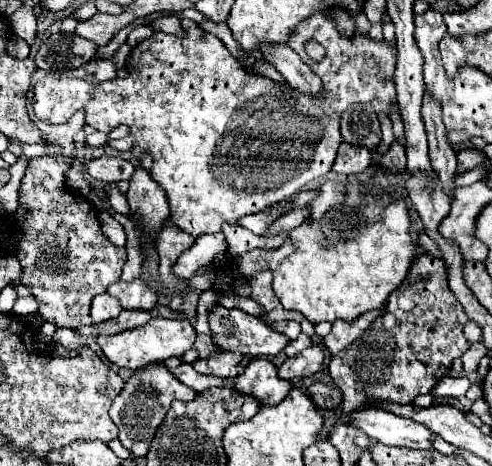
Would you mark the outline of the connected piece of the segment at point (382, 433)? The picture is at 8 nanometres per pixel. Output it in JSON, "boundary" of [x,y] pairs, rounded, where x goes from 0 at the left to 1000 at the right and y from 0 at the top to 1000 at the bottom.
{"boundary":[[[774,876],[722,880],[717,888],[709,888],[709,914],[734,923],[738,931],[774,953],[852,966],[876,961],[876,940],[884,936],[868,914]]]}

